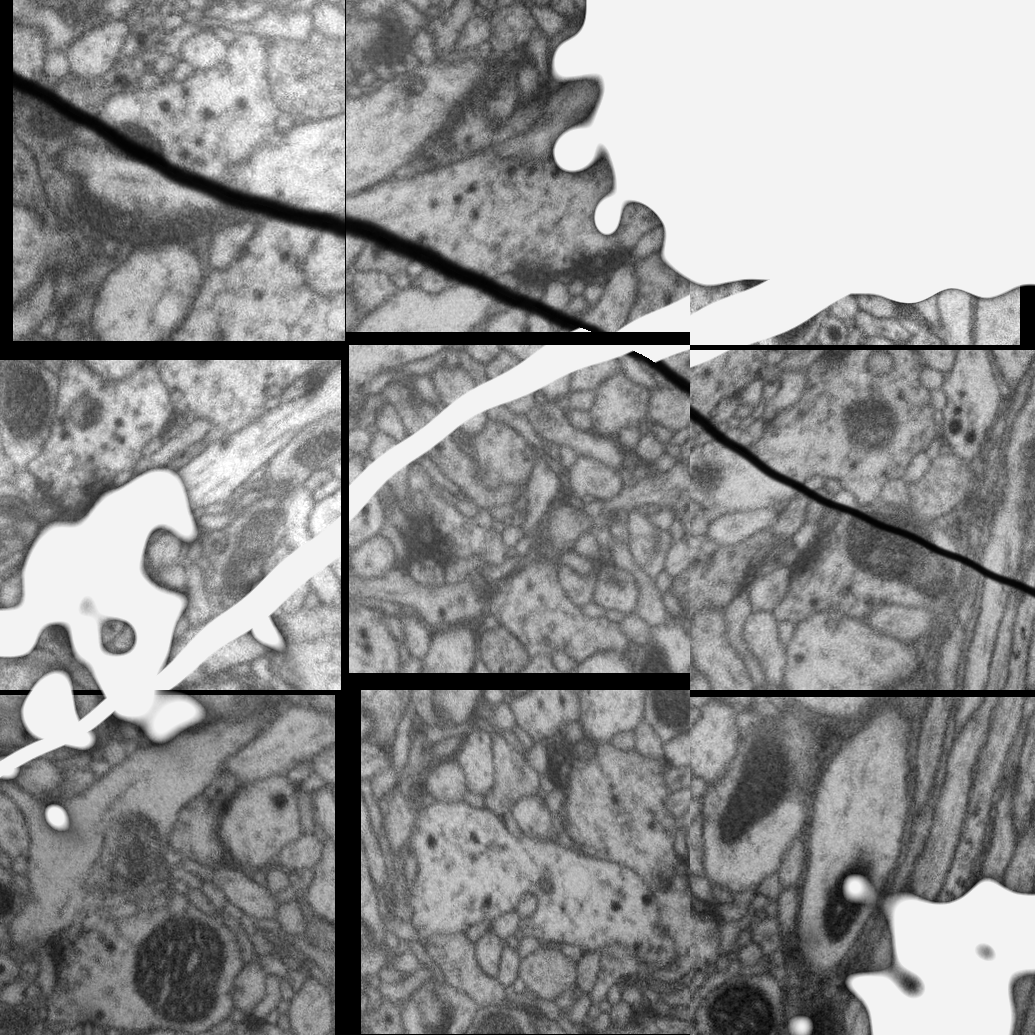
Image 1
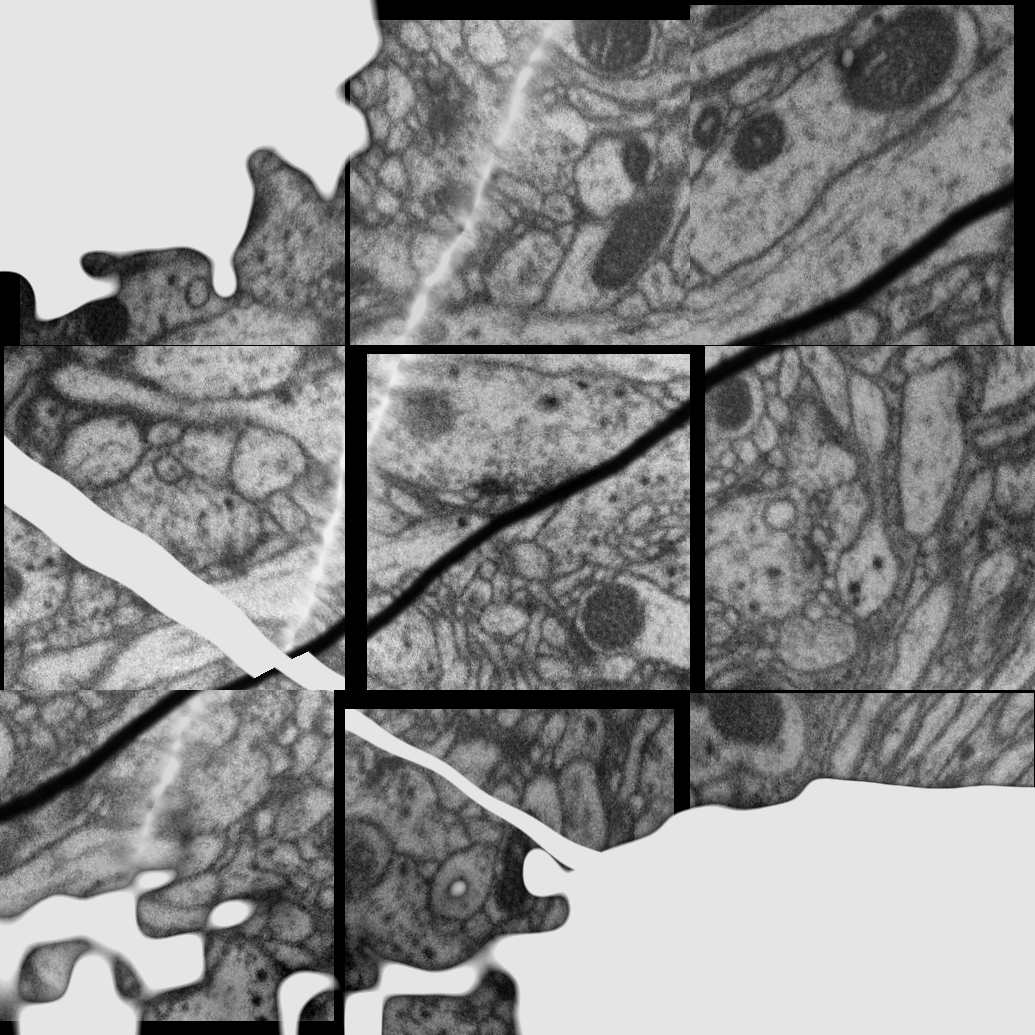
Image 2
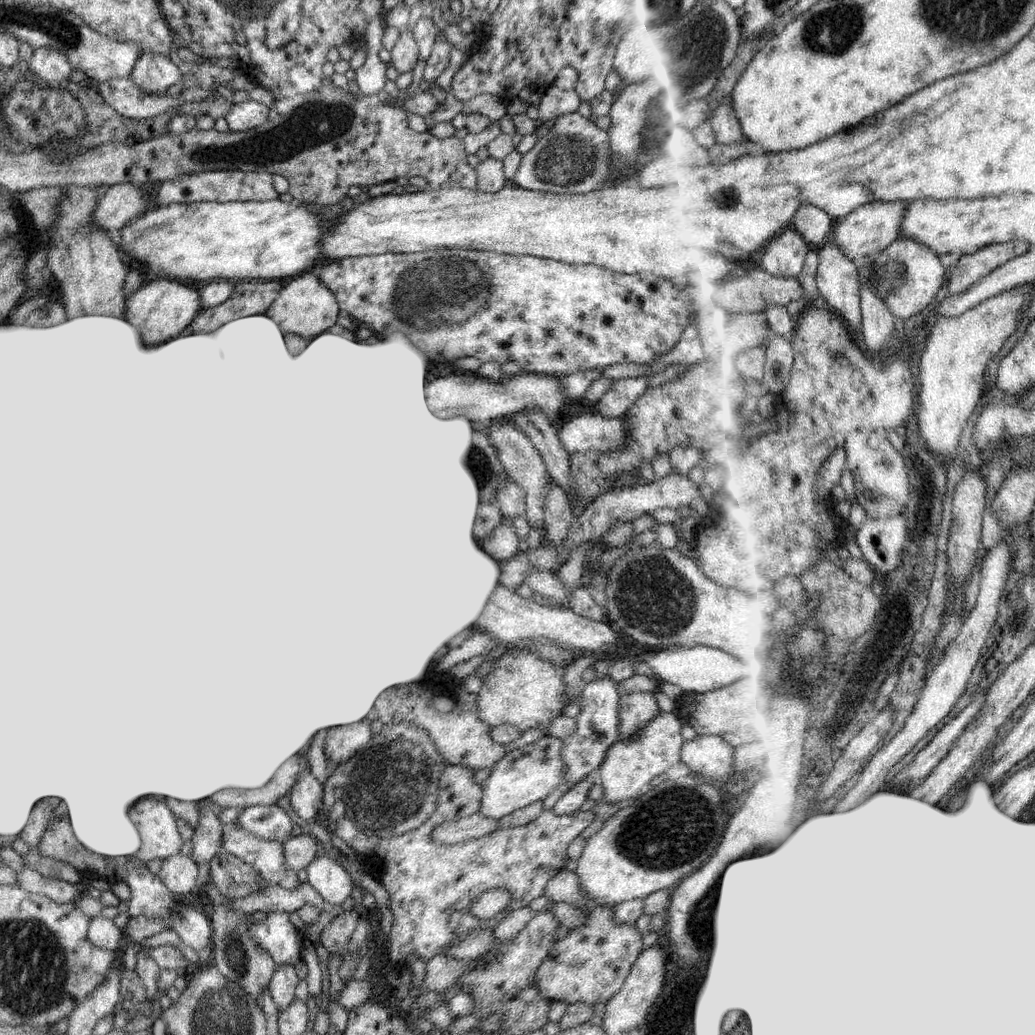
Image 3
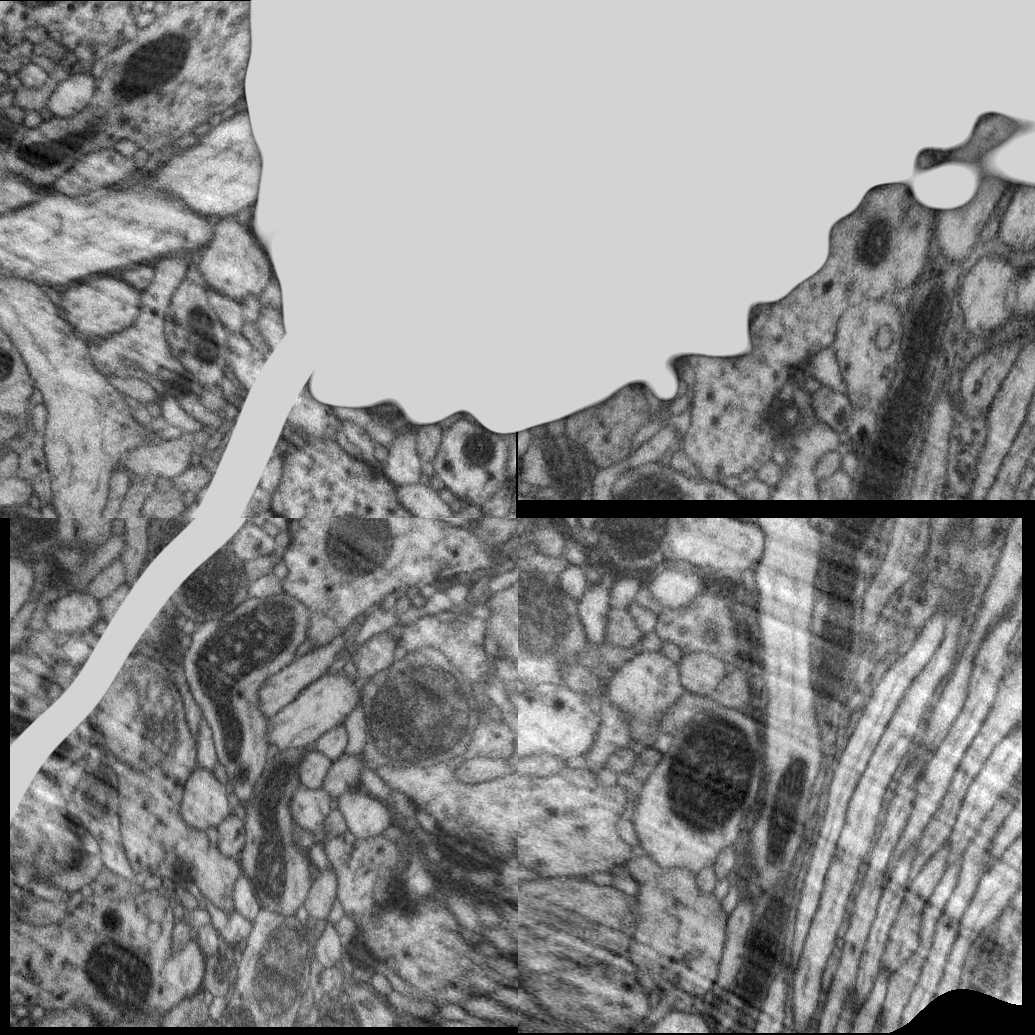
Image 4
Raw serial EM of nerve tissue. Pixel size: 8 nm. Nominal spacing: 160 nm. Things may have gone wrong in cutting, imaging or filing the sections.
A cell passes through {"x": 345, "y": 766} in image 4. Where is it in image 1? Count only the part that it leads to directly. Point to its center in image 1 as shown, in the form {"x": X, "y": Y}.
{"x": 450, "y": 780}

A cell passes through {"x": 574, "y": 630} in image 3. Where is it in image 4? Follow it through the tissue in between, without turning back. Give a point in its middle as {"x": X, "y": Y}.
{"x": 420, "y": 499}

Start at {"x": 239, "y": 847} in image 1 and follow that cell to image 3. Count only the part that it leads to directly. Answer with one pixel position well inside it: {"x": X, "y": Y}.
{"x": 152, "y": 829}

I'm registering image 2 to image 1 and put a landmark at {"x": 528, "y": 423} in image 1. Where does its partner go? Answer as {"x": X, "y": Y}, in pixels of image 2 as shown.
{"x": 438, "y": 604}

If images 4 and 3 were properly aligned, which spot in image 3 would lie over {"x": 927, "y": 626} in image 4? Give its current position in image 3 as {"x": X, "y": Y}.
{"x": 918, "y": 763}

